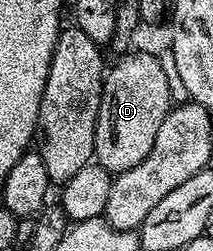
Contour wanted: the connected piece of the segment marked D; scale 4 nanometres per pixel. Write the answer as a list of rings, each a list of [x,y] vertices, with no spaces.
[[[134,51],[121,56],[114,68],[105,72],[102,81],[102,100],[96,121],[96,141],[94,159],[104,169],[112,173],[127,171],[152,149],[156,142],[156,132],[164,125],[164,117],[170,112],[172,102],[169,95],[168,80],[161,68],[157,54]]]

